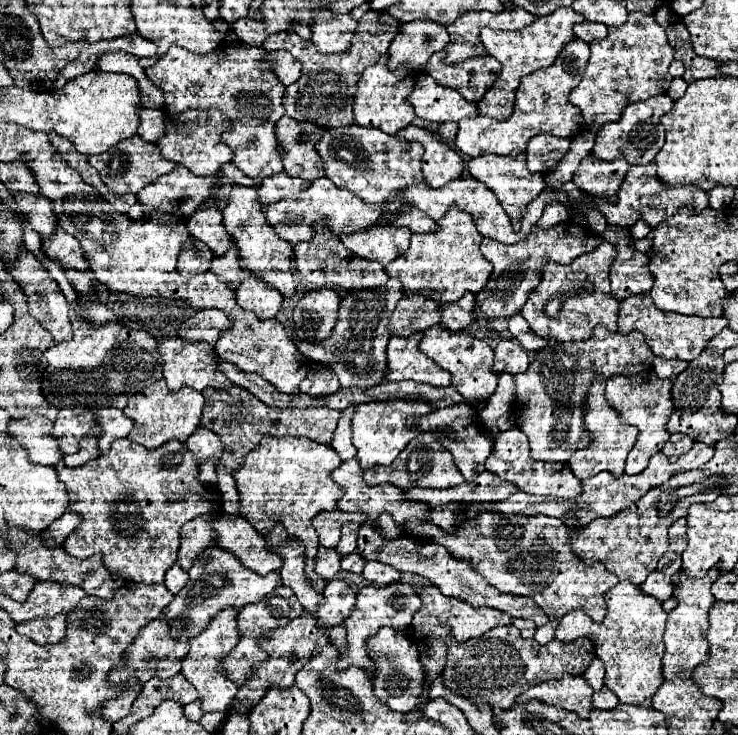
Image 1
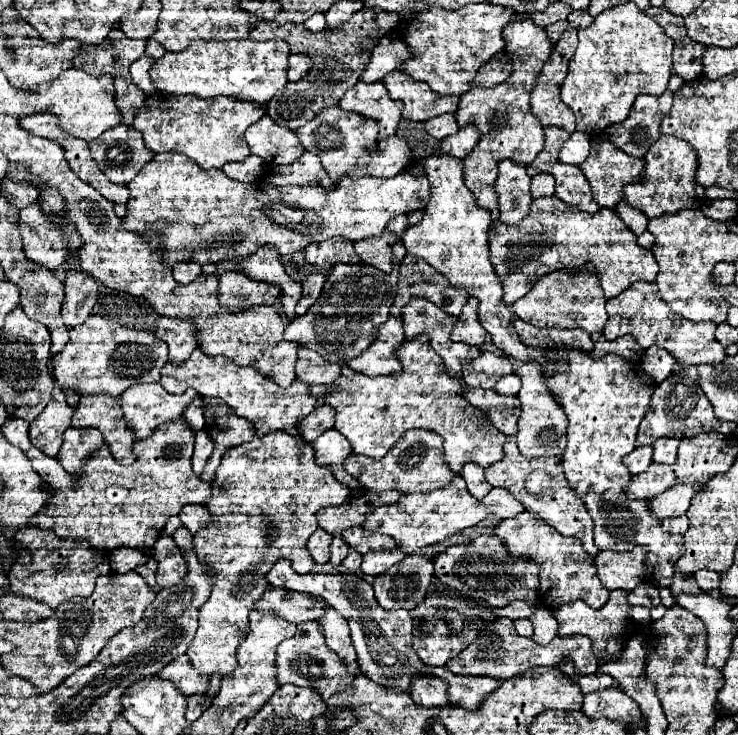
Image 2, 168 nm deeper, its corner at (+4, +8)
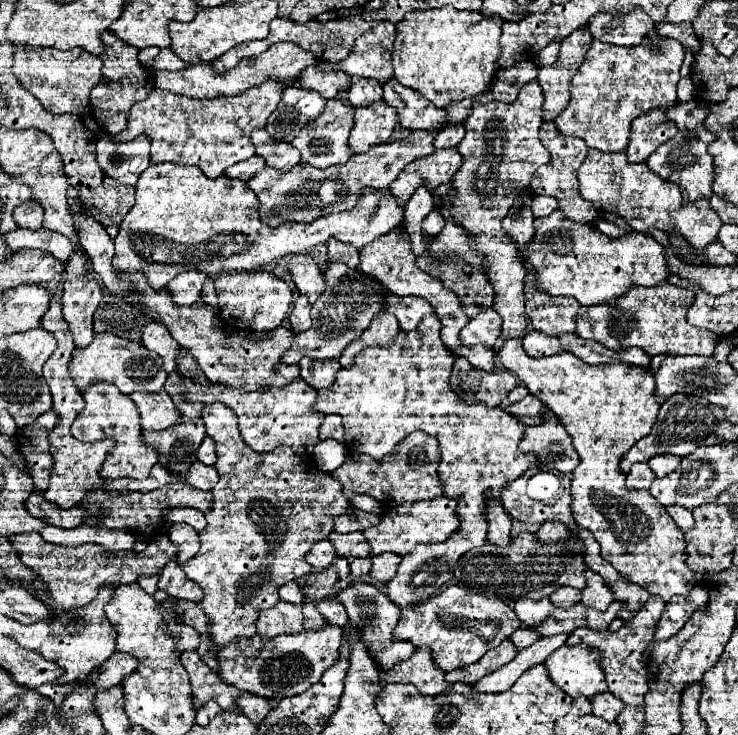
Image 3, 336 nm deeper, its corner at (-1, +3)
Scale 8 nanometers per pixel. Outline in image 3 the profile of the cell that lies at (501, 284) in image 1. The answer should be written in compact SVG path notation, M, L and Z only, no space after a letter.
M561 210L545 218L535 218L535 230L565 230L563 236L545 236L545 240L535 238L521 248L525 262L533 266L533 276L537 276L535 288L551 296L573 296L581 306L605 304L623 296L633 286L659 286L669 276L663 246L645 234L631 232L609 238L591 224L565 218Z

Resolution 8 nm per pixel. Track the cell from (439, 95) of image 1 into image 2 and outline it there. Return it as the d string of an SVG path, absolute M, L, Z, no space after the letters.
M400 71L388 73L382 83L388 89L390 99L402 101L402 117L408 121L428 121L436 115L456 113L460 97L438 97L428 89L426 83L414 81L410 75Z

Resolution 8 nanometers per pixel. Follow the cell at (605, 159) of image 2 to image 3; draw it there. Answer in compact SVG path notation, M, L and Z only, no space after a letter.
M589 150L587 158L579 166L577 172L579 190L585 200L591 200L599 214L615 212L625 216L633 230L647 234L649 228L669 230L669 226L677 226L681 234L685 234L685 240L691 246L707 246L717 238L721 220L717 218L717 212L711 210L707 200L689 202L687 206L681 204L681 190L677 184L661 180L657 174L653 174L645 162L631 164L627 160L627 152L601 152L601 150Z

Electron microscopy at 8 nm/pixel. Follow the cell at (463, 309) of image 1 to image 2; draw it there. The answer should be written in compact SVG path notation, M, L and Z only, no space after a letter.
M470 297L468 303L464 305L462 315L458 317L458 323L452 329L452 335L450 335L452 341L460 341L468 345L482 345L486 341L486 329L480 325L476 309L478 309L478 301Z

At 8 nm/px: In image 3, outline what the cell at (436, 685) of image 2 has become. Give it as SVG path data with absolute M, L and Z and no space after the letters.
M417 648L413 652L413 656L405 662L401 662L401 666L397 666L397 670L391 670L389 674L381 674L381 678L385 682L413 682L415 688L423 694L423 696L437 696L443 694L451 688L449 682L445 682L445 672L437 670L433 666L431 654L425 648Z

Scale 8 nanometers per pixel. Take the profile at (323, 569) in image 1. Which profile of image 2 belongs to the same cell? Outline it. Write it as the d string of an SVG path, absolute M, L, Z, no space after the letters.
M316 529L314 535L308 541L308 553L312 555L312 559L316 563L328 563L330 561L330 543L332 543L332 535L324 533L324 529Z

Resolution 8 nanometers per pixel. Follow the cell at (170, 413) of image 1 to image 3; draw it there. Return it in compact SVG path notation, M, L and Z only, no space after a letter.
M133 392L129 394L131 400L137 404L141 414L141 426L145 432L165 430L179 422L181 412L175 408L171 396L167 392Z

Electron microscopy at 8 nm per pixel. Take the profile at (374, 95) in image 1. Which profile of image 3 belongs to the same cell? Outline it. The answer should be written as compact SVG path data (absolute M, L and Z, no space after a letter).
M385 100L373 102L369 106L353 106L353 116L355 126L349 136L349 146L355 154L387 142L393 134L393 128L399 124L397 110L385 104Z

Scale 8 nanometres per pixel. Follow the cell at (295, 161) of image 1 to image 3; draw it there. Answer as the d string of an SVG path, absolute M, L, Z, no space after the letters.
M265 128L253 130L251 142L255 144L255 154L263 156L267 166L273 166L279 170L291 170L301 160L293 144L273 140Z

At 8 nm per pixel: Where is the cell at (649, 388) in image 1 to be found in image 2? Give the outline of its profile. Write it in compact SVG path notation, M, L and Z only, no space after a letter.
M636 447L632 453L624 457L624 465L632 475L644 473L652 463L652 447Z

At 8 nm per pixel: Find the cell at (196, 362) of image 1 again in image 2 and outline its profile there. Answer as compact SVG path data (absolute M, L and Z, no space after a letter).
M196 349L184 365L166 363L162 369L160 385L168 393L184 393L192 387L202 397L220 397L228 407L234 409L238 417L252 421L256 435L286 431L294 437L300 437L298 423L318 407L318 401L312 397L310 387L300 379L294 379L288 389L282 389L270 377L264 377L252 367L240 367L226 357L208 357L200 349Z

